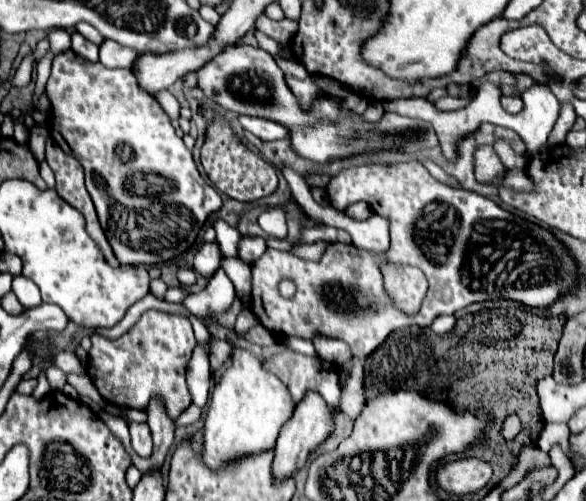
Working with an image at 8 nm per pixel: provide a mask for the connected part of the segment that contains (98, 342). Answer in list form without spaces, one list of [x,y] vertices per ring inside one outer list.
[[[147,310],[117,340],[95,334],[91,336],[91,342],[93,346],[89,350],[87,374],[97,386],[99,394],[105,398],[105,402],[119,408],[145,410],[151,396],[163,396],[167,400],[167,410],[173,418],[177,418],[189,406],[185,368],[197,340],[187,318]]]

